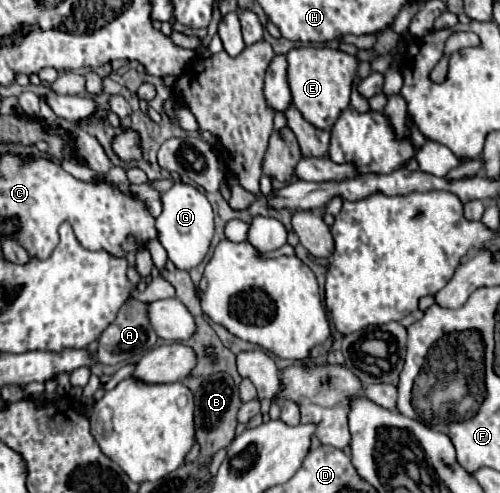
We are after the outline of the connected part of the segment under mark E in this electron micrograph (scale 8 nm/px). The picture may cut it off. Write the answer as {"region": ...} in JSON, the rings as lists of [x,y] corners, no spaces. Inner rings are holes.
{"region":[[[298,47],[292,49],[288,55],[288,85],[292,91],[292,103],[298,107],[302,117],[314,127],[328,131],[342,109],[350,105],[350,91],[356,77],[358,61],[356,57],[342,53],[338,49],[316,49],[316,47]]]}

